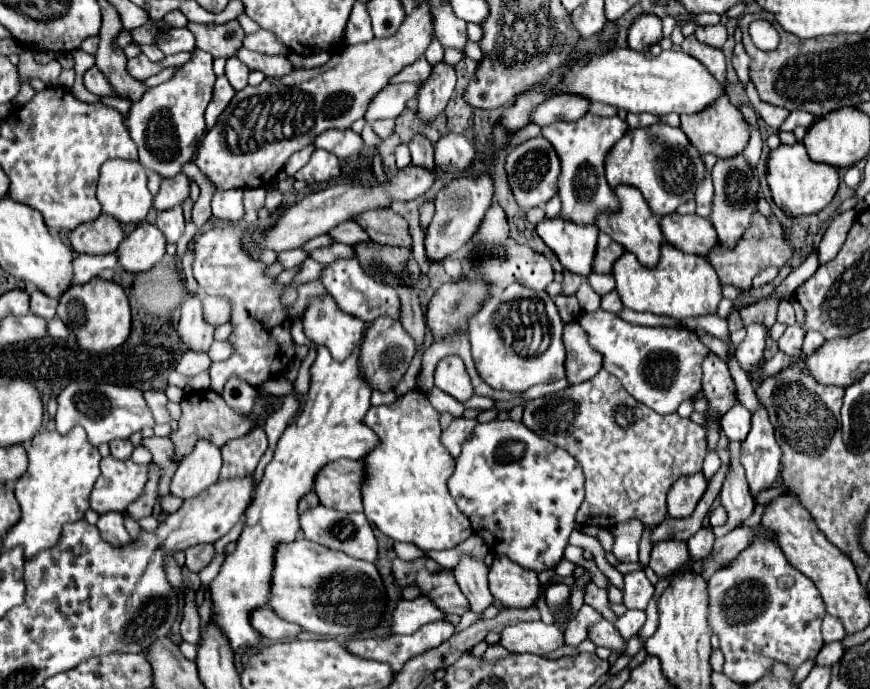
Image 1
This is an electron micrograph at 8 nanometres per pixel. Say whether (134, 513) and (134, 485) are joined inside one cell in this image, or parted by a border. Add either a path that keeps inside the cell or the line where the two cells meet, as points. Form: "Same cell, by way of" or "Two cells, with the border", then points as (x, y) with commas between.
Two cells, with the border (124, 512), (132, 502), (138, 500), (138, 498), (144, 493), (144, 490), (147, 488), (149, 478), (148, 465)

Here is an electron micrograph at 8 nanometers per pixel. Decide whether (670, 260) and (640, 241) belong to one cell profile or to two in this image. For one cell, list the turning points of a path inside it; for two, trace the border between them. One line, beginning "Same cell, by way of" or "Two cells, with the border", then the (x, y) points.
Two cells, with the border (625, 251), (635, 254), (636, 258), (644, 266), (653, 268), (659, 262), (661, 245), (665, 241)

